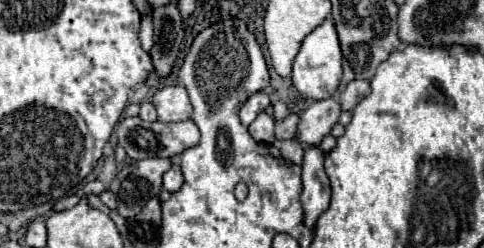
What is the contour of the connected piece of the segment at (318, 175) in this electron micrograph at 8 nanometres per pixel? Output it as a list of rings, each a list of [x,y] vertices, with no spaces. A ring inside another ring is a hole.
[[[310,145],[304,149],[302,163],[302,207],[304,207],[304,223],[314,227],[316,219],[330,205],[330,183],[324,173],[324,153],[320,147]]]

